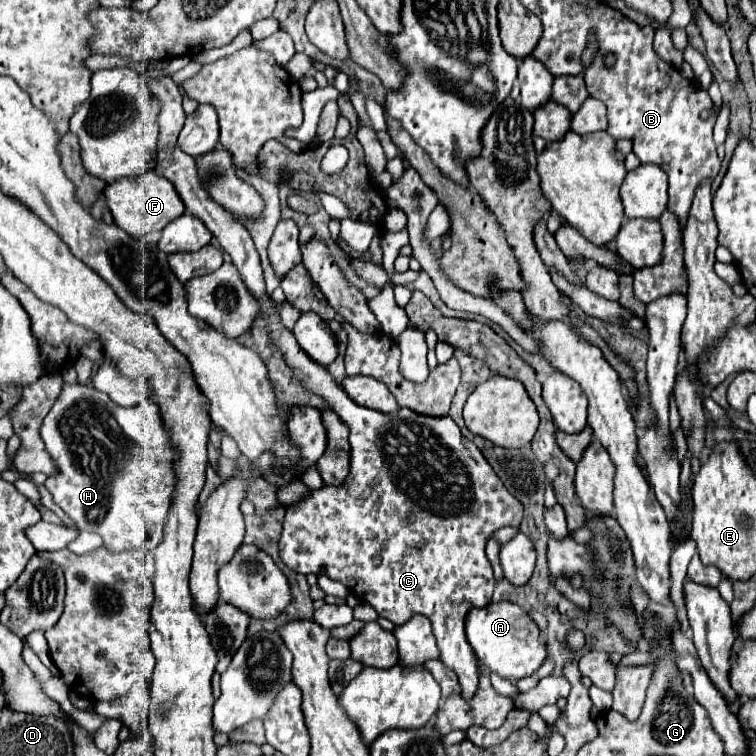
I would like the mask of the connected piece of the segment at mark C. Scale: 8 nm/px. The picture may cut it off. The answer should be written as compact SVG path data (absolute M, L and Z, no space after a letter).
M160 77L160 79L152 79L148 81L148 87L152 91L152 95L160 101L160 113L158 113L158 127L160 127L160 137L158 137L158 161L156 161L156 171L160 175L164 175L178 191L180 199L184 201L186 205L186 211L190 211L194 217L198 217L208 229L210 233L218 239L220 247L232 257L232 263L238 267L240 271L240 277L244 281L244 285L250 289L250 293L258 299L258 305L260 305L260 311L262 311L262 327L268 331L268 337L270 341L274 341L274 345L278 347L278 351L284 355L284 361L288 367L292 367L294 371L294 377L298 377L298 381L302 383L302 387L306 387L308 391L314 391L314 395L322 395L322 399L326 399L326 403L330 403L330 409L348 425L350 429L350 473L346 477L346 481L342 485L334 485L334 487L320 487L320 489L314 489L310 495L306 495L302 501L298 503L292 503L286 507L286 515L284 515L284 523L282 523L282 535L280 535L280 541L278 541L278 555L280 559L286 563L286 567L290 567L292 571L296 573L302 573L302 575L308 575L308 573L318 573L320 567L326 567L326 573L328 577L336 579L336 581L342 581L352 595L356 595L360 601L366 601L370 603L376 613L380 617L386 617L390 619L394 625L402 625L406 623L412 615L416 613L422 613L430 619L432 623L432 631L434 631L434 637L436 637L436 643L438 643L438 649L440 649L440 659L446 663L446 667L450 667L456 675L458 675L458 681L460 681L460 687L462 687L462 695L464 697L472 697L476 687L478 687L478 659L470 647L470 643L466 641L466 635L464 635L464 617L466 613L472 609L472 607L484 607L490 603L492 599L492 589L494 589L494 575L492 575L492 565L490 561L486 559L486 553L484 553L484 547L486 547L486 541L490 539L490 535L500 529L500 527L506 527L506 525L520 525L522 521L522 503L518 503L518 499L514 499L514 495L510 495L510 491L506 491L506 487L502 487L502 481L498 479L498 475L494 475L494 469L490 467L490 463L486 463L486 459L474 459L470 449L464 445L464 437L460 433L460 427L450 419L450 417L430 417L430 415L422 415L422 413L416 413L416 411L410 411L408 407L400 407L398 411L394 411L394 415L390 413L382 413L382 411L374 411L374 409L368 409L368 407L358 407L348 395L346 391L342 391L342 387L334 381L334 377L328 373L326 367L314 363L304 351L302 347L298 347L298 341L294 339L292 331L288 331L284 325L282 325L282 319L280 319L280 307L278 303L266 295L266 285L264 285L264 279L262 279L262 265L260 265L260 259L258 259L258 251L254 251L254 243L250 239L250 233L246 231L246 227L242 225L242 221L238 221L234 215L230 215L228 211L224 211L220 205L216 205L210 195L206 193L206 189L202 189L202 183L196 175L196 167L194 167L194 159L190 159L190 155L186 155L180 147L178 147L178 133L182 129L182 123L186 119L186 113L182 109L182 93L180 93L180 87L172 81L172 77Z

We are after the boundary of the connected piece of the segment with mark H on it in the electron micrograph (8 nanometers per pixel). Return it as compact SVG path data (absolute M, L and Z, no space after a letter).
M64 383L56 403L44 417L40 437L52 457L54 467L58 469L58 473L50 475L44 485L52 493L54 503L76 523L80 531L100 535L104 539L104 549L114 553L128 549L152 551L160 543L176 477L172 471L174 449L168 443L156 405L150 403L146 407L122 407L106 393L96 391L90 385Z

